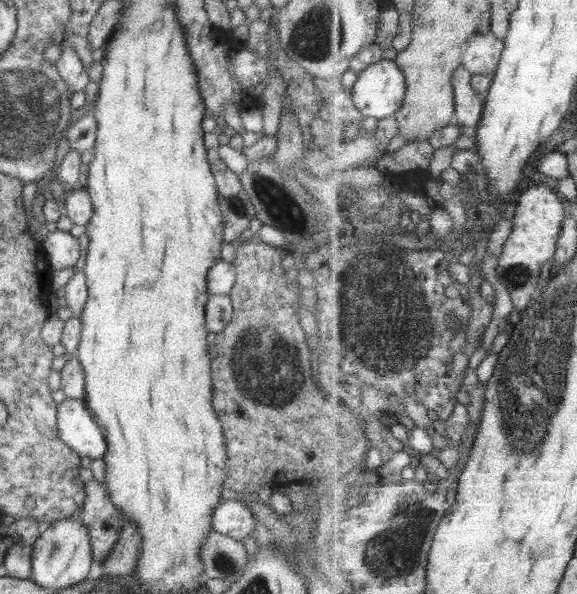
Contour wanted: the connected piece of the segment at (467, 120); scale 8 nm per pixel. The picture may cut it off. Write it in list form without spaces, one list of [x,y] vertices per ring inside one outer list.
[[[462,64],[453,72],[455,102],[457,104],[455,121],[460,125],[476,127],[482,120],[482,111],[487,100],[480,99],[470,86],[472,73]]]

